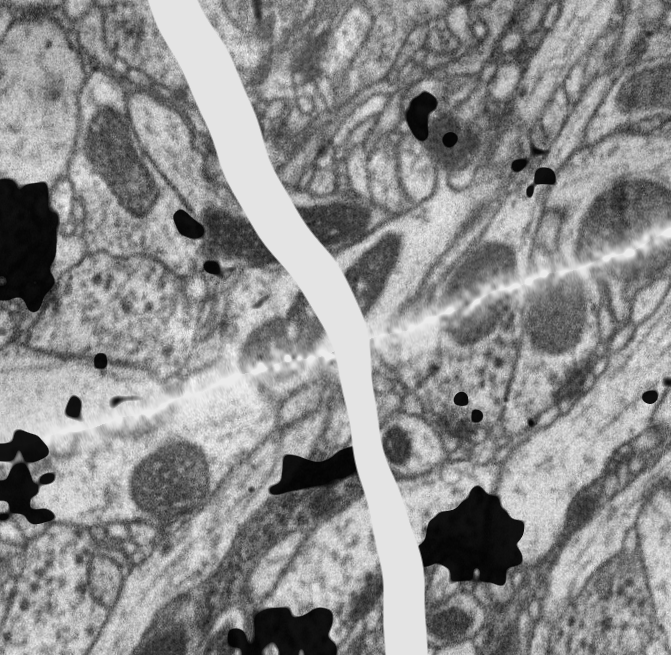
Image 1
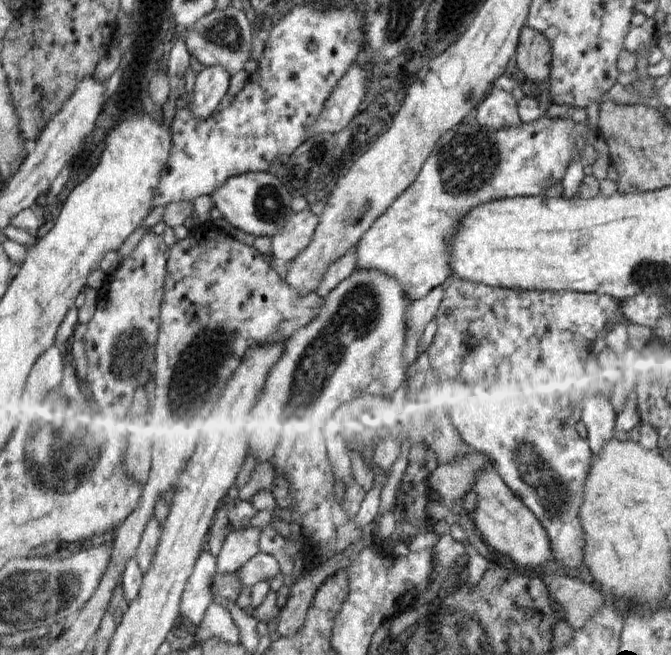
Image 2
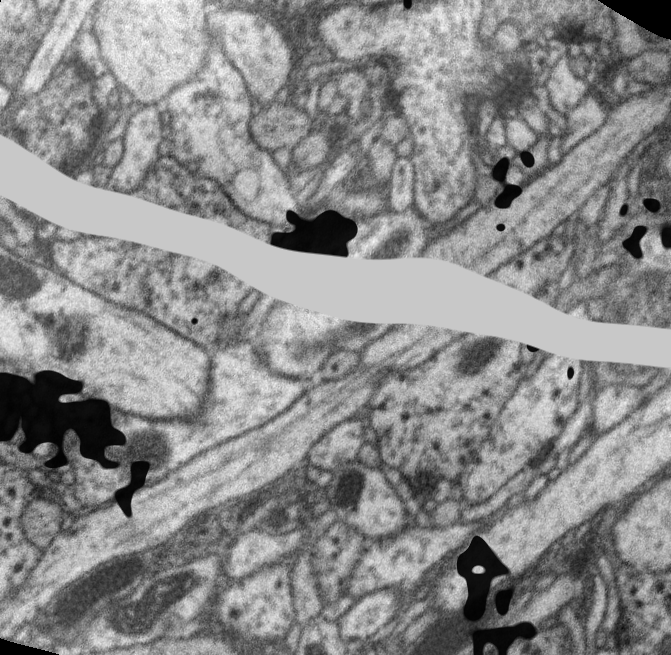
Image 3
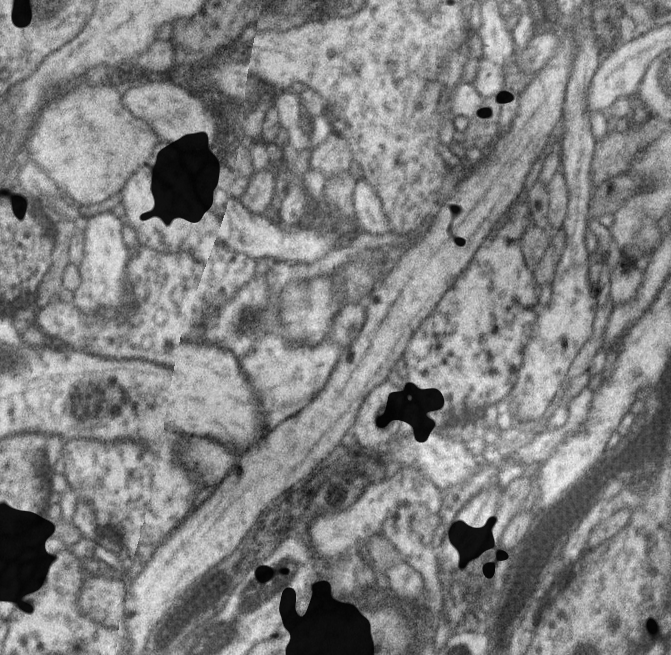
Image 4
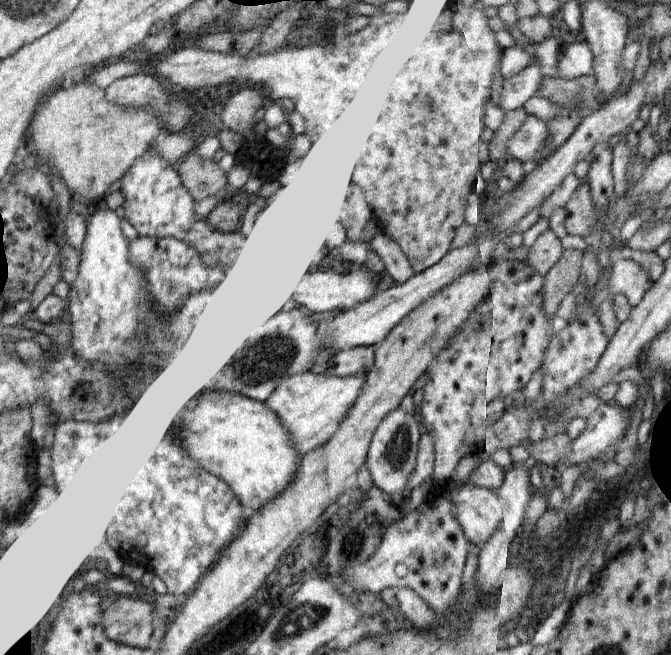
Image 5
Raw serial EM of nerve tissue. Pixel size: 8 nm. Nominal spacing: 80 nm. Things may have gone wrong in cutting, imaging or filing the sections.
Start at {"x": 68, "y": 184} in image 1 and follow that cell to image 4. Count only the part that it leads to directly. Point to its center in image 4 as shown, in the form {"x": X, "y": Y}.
{"x": 104, "y": 271}

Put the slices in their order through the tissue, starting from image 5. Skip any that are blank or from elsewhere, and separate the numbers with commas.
5, 4, 3, 2, 1

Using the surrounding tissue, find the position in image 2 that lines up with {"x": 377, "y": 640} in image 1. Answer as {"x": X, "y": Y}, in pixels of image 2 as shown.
{"x": 248, "y": 25}

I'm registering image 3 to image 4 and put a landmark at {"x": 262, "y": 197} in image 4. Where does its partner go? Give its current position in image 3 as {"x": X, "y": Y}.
{"x": 303, "y": 167}

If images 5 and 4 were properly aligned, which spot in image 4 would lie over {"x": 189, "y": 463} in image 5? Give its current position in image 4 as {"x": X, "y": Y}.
{"x": 175, "y": 423}

